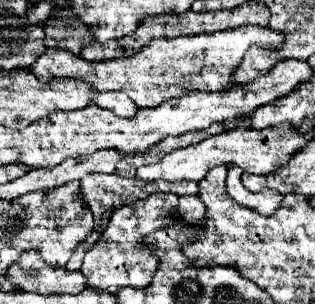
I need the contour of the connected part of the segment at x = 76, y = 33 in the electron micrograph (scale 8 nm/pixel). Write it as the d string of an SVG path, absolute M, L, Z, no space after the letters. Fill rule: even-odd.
M77 19L47 21L43 27L43 33L45 33L45 47L69 49L73 53L79 53L83 43L91 41L91 33Z

